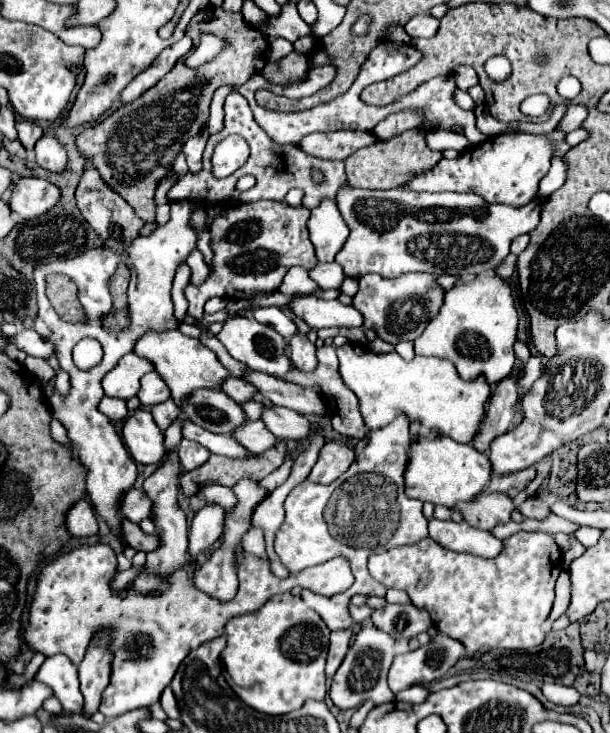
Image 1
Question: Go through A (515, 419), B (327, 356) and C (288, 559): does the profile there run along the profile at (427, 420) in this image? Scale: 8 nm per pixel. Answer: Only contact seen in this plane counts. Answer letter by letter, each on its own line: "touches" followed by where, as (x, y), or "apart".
A: touches (483, 414)
B: touches (350, 389)
C: touches (392, 420)

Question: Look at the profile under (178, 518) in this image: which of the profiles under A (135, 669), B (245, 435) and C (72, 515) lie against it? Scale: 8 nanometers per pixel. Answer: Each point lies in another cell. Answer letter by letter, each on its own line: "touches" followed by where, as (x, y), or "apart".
A: touches (157, 587)
B: apart
C: apart

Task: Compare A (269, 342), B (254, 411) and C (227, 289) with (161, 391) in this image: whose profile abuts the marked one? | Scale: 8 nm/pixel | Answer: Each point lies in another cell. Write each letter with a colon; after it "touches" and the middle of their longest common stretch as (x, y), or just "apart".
A: apart
B: apart
C: apart

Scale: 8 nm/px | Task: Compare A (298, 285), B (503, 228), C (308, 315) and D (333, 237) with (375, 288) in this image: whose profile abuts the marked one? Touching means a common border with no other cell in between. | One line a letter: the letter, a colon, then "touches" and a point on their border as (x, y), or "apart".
A: apart
B: touches (398, 276)
C: touches (360, 313)
D: apart

